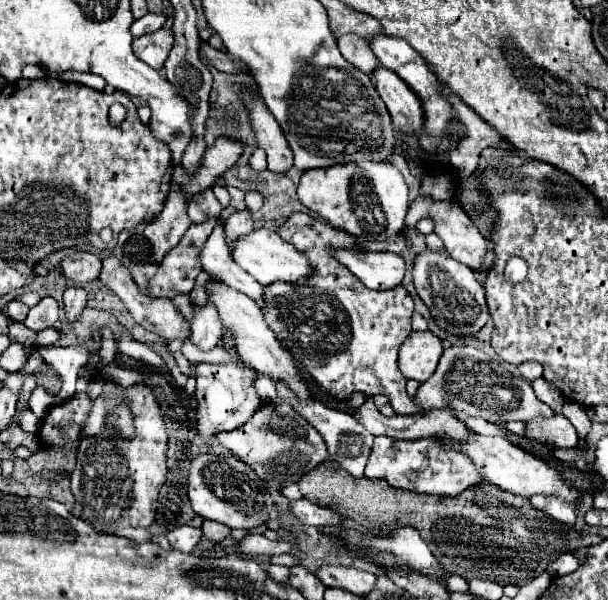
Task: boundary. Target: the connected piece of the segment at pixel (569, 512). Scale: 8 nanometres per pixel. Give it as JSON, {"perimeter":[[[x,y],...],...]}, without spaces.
{"perimeter":[[[536,494],[530,498],[530,502],[535,507],[541,507],[547,515],[553,515],[553,519],[557,519],[565,525],[575,525],[575,519],[577,519],[575,509],[567,501],[563,501],[561,497]]]}

